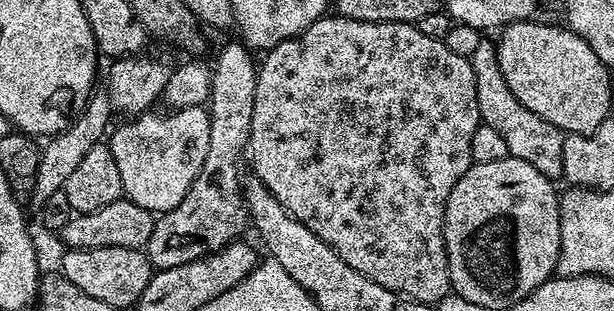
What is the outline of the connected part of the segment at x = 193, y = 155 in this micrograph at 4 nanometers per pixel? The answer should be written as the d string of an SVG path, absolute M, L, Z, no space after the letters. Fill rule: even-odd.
M201 106L184 107L170 116L142 114L130 123L133 124L130 128L117 133L114 131L113 140L111 136L124 199L154 214L169 212L184 200L195 178L203 170L211 145L210 113Z

